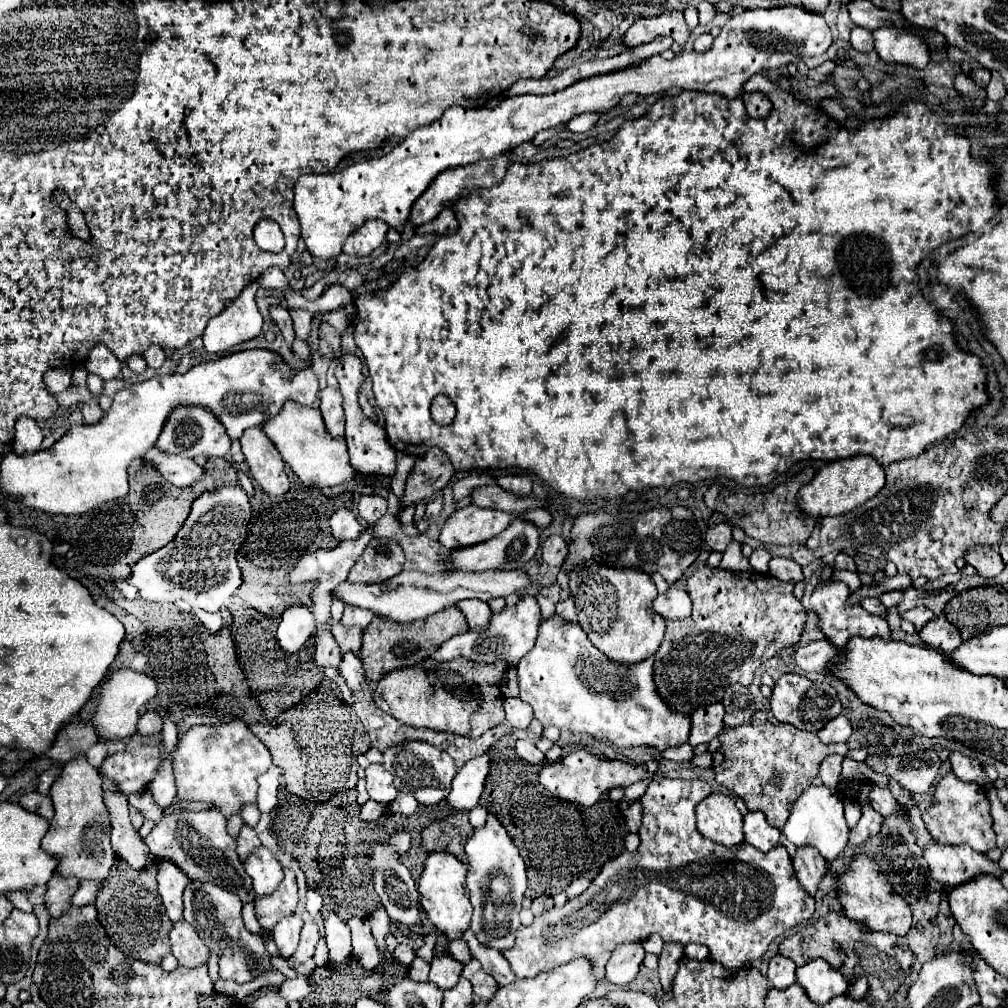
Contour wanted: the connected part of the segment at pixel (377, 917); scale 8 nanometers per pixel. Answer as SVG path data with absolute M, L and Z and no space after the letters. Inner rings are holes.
M377 908L373 914L371 914L371 918L369 918L369 924L371 924L371 930L373 930L373 936L375 936L375 940L377 940L377 944L383 948L383 952L385 952L385 958L387 960L393 960L393 956L387 952L387 948L385 948L385 936L389 934L389 918L387 918L387 912L385 912L385 908Z

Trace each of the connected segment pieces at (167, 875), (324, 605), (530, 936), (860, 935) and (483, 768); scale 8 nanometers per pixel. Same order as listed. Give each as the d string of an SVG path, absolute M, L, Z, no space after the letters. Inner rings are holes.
M159 860L157 868L157 890L163 906L167 908L167 916L177 922L183 918L183 890L189 878L181 872L181 868L171 864L171 860Z
M367 526L355 540L345 540L345 542L341 542L337 548L327 550L327 552L317 550L317 552L313 552L313 554L303 556L303 558L297 562L297 566L295 566L289 574L292 584L311 581L317 582L317 586L315 586L315 590L313 590L313 614L315 614L315 622L317 622L315 636L319 638L321 644L323 644L323 640L327 640L327 638L335 640L333 634L331 634L331 626L329 626L329 620L331 620L331 590L333 590L337 584L341 584L341 582L347 580L349 570L353 568L353 564L357 562L357 558L361 556L361 552L367 548L367 544L371 542L371 538L373 538L373 526Z
M655 774L641 798L643 824L639 828L639 850L627 852L617 860L609 860L591 886L581 896L567 900L563 908L553 908L535 916L529 926L517 928L515 944L503 950L503 956L509 960L515 976L535 978L539 972L557 968L577 956L587 956L593 962L595 976L601 980L615 944L641 942L651 934L659 934L665 942L705 944L711 950L709 960L737 972L747 966L747 962L759 960L777 936L803 920L809 920L815 912L815 900L799 888L795 870L791 868L791 856L783 846L775 846L767 854L747 842L735 848L725 848L705 840L697 832L695 806L709 794L711 786L705 780L671 780Z
M829 912L821 916L817 922L799 930L795 936L785 938L779 944L779 954L791 958L797 966L803 966L815 958L823 958L849 982L857 980L859 976L865 976L869 980L869 992L875 1004L885 1002L887 996L891 996L903 984L903 980L911 972L911 962L913 962L907 938L865 930L863 924L857 924L839 912Z
M475 756L471 758L453 778L453 788L447 798L451 810L461 812L461 810L471 810L479 804L479 796L483 792L483 780L489 774L489 764L491 756Z

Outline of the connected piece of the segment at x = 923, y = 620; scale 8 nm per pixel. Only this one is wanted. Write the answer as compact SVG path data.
M913 608L913 610L907 610L901 614L905 620L909 620L913 626L915 626L915 632L919 632L935 614L929 610L929 608Z

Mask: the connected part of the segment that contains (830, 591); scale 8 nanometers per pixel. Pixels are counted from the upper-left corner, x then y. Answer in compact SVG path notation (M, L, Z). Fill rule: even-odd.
M829 580L825 584L819 584L813 590L811 596L811 606L813 612L819 616L819 626L825 632L827 640L835 646L835 648L843 648L851 636L863 636L863 638L873 638L879 636L883 640L889 640L889 628L887 628L887 620L881 616L873 616L869 612L865 612L861 606L849 606L847 598L849 598L849 588L839 582L839 580Z

